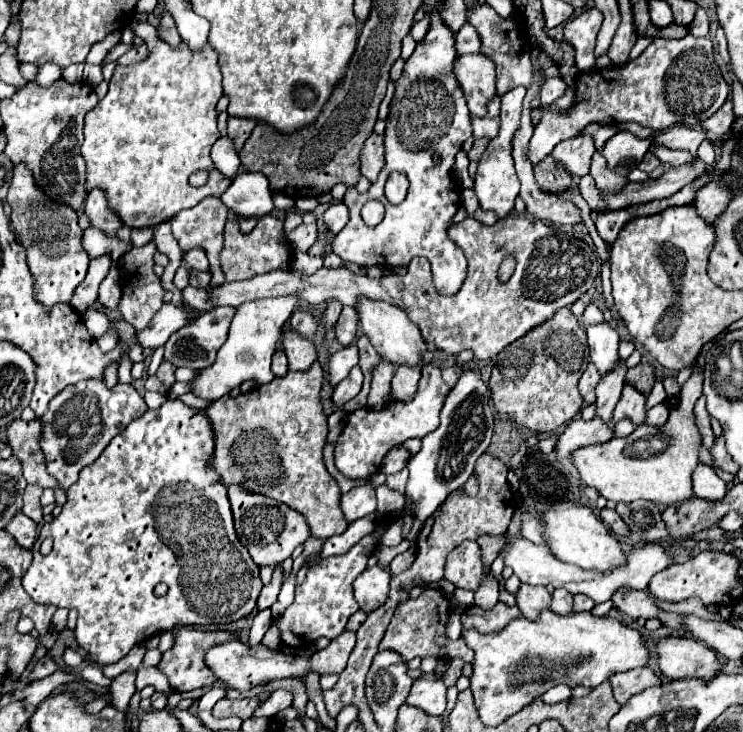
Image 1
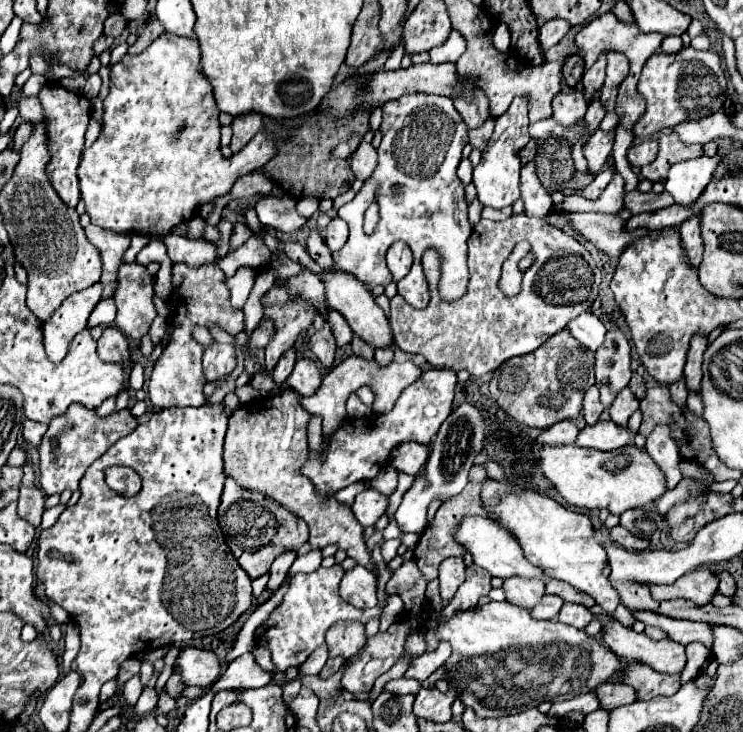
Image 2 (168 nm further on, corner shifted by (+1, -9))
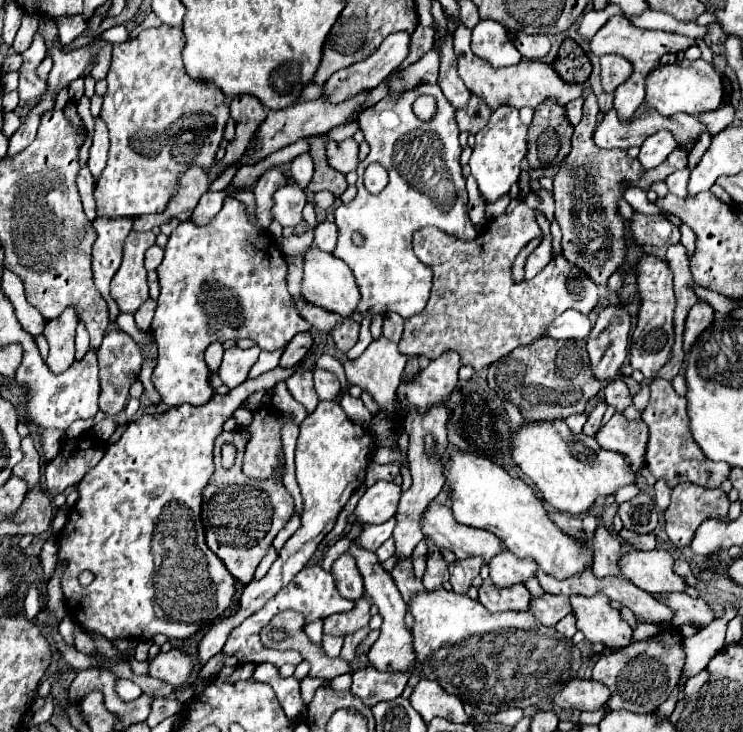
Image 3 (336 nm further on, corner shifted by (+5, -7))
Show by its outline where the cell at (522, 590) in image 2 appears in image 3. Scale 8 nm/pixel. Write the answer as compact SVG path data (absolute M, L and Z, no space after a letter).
M503 551L501 555L491 559L489 569L491 569L491 581L497 587L509 587L533 579L539 567L533 559L517 559L511 551Z

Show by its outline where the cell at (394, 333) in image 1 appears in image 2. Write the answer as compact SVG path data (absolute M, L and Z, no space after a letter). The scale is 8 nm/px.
M323 269L319 273L319 277L325 283L327 305L331 309L339 311L347 319L347 323L349 323L349 327L353 329L355 335L359 335L363 341L371 343L375 349L377 347L389 347L389 345L393 345L393 335L391 335L389 321L387 321L383 309L371 297L371 293L361 285L361 281L357 281L351 273L343 271L343 269Z

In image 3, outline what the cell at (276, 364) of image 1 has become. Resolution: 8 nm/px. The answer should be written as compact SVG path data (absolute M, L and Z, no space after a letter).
M297 333L289 345L285 347L283 355L281 355L281 361L279 361L279 367L283 369L289 369L289 367L295 367L303 357L305 353L309 351L309 347L313 345L313 337L311 333Z

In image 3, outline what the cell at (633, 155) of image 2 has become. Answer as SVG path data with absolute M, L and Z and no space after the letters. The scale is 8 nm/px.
M659 131L645 139L637 159L641 161L645 169L651 169L651 167L661 165L675 147L677 147L677 141L673 139L673 135L669 131Z

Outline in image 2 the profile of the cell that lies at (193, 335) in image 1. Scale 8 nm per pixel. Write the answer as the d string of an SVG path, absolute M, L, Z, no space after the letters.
M213 343L211 347L205 347L203 353L203 371L207 381L215 381L219 377L229 375L237 367L237 355L233 345Z

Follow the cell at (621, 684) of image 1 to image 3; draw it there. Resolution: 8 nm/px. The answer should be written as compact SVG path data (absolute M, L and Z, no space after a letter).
M571 679L557 695L555 703L563 709L579 709L579 711L597 711L607 707L609 689L603 683L593 679Z

